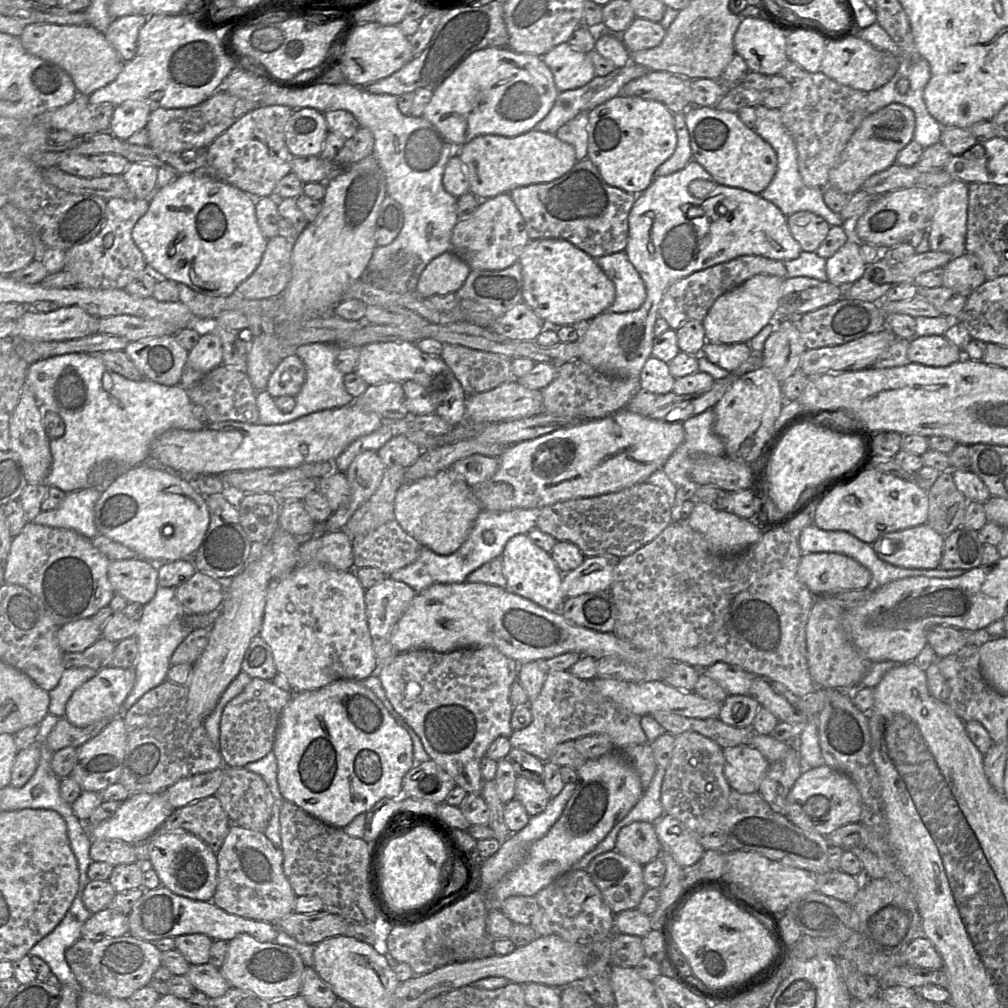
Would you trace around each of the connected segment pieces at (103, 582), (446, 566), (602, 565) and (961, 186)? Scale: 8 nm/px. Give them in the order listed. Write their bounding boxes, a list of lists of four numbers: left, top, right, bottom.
[[4,524,114,626],[389,508,540,593],[562,557,617,598],[928,179,968,258]]

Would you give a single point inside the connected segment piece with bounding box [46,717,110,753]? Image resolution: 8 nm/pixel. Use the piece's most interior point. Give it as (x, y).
(64, 734)

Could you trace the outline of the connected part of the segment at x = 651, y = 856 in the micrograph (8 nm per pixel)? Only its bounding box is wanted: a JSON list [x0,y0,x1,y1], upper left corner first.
[616,822,662,865]

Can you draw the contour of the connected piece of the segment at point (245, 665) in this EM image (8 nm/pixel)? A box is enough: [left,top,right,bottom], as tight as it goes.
[241,636,278,680]

